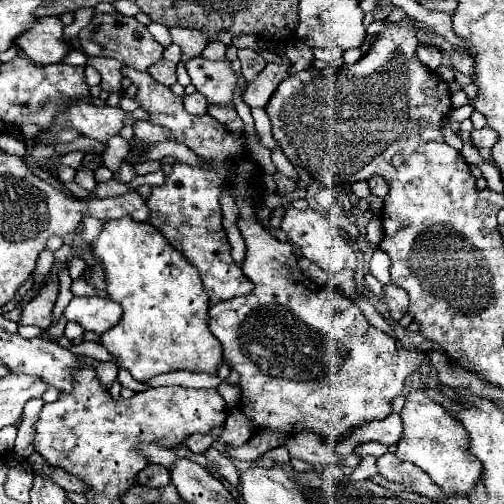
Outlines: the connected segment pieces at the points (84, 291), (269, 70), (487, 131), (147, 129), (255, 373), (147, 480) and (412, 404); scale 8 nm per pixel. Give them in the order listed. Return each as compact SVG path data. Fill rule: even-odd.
M82 278L72 280L72 286L70 288L72 288L72 294L74 296L106 296L104 290L94 290L90 284L84 284Z
M272 62L266 64L266 68L248 84L242 100L250 106L250 108L264 108L270 100L270 96L274 94L274 90L278 88L278 84L288 76L288 64L284 62Z
M484 126L482 130L472 130L470 138L472 138L472 144L474 144L476 148L492 148L492 146L498 142L496 130L492 130L492 128L488 128L488 126Z
M136 120L134 122L134 134L150 144L154 142L162 142L162 140L168 140L172 134L168 130L164 130L164 126L156 126L148 120Z
M244 196L236 198L240 218L238 230L246 242L244 274L254 284L248 296L218 302L208 310L208 328L220 340L224 360L240 374L242 412L256 428L270 428L288 434L312 430L336 444L352 428L386 418L394 396L402 394L404 378L412 374L426 358L420 350L396 348L396 340L368 324L360 308L338 290L326 290L308 280L298 268L288 242L278 242L258 220L254 208Z
M151 463L138 474L136 483L150 488L161 488L171 483L170 473L162 465Z
M424 388L408 390L400 416L404 430L398 440L396 454L402 460L420 466L434 484L444 488L446 494L468 494L480 478L482 464L468 452L468 432L464 426L460 426L460 422L452 418L444 406L436 404Z

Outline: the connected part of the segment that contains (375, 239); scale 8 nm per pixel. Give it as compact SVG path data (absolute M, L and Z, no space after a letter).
M374 216L368 226L366 226L366 236L372 244L380 244L382 236L384 236L384 230L382 230L382 218L380 216Z

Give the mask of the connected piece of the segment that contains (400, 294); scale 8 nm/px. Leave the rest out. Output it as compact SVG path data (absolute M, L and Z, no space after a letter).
M388 284L384 286L384 304L390 310L390 318L398 322L408 312L408 294L402 288Z

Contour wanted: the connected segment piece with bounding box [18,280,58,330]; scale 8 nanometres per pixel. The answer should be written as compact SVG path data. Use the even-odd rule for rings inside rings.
M50 280L44 284L40 294L22 310L18 324L20 326L38 326L46 330L52 318L52 306L58 296L58 280Z

